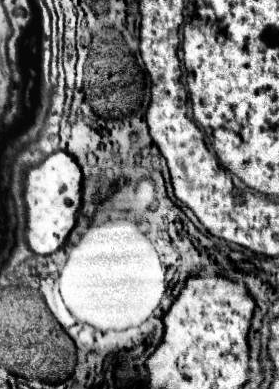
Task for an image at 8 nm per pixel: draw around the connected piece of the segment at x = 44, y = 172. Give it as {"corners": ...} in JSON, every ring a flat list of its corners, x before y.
{"corners":[[56,151,50,157,46,157,38,167,28,169,24,193,28,209,26,239,34,253,52,255,66,243,82,209,82,181,84,177,78,161,66,151]]}

